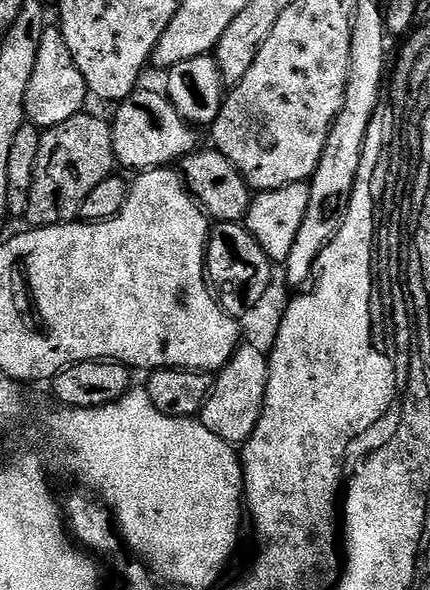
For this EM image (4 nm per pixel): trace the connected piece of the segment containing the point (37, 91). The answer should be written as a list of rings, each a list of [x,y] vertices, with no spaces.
[[[55,26],[44,27],[41,46],[37,46],[37,62],[33,65],[33,78],[29,78],[29,90],[25,90],[26,123],[40,130],[61,126],[61,122],[69,122],[69,118],[84,111],[83,103],[86,100],[89,100],[87,83],[65,46],[63,33]]]

